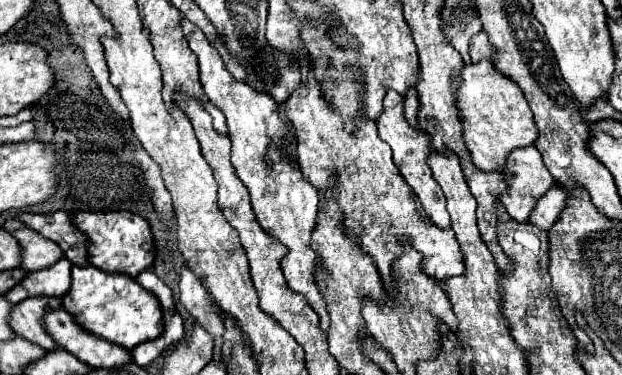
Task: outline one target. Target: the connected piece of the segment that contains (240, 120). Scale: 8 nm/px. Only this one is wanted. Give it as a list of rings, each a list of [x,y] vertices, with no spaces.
[[[186,18],[182,20],[182,28],[190,48],[198,56],[200,82],[208,100],[226,114],[230,140],[232,140],[232,164],[236,168],[236,176],[244,182],[244,186],[250,192],[252,210],[260,226],[270,236],[274,236],[284,246],[288,246],[288,254],[282,258],[282,270],[284,270],[286,282],[294,292],[300,292],[306,296],[308,304],[320,316],[320,328],[326,332],[330,318],[326,312],[326,304],[314,282],[316,254],[310,248],[310,238],[312,238],[312,230],[316,226],[316,214],[318,214],[318,192],[300,176],[298,162],[296,162],[296,168],[292,168],[292,164],[274,164],[272,168],[264,164],[264,154],[268,156],[268,144],[272,144],[272,140],[280,140],[284,132],[292,132],[292,142],[296,142],[296,130],[290,124],[284,124],[284,120],[276,112],[280,104],[272,100],[272,96],[264,92],[254,92],[250,86],[246,86],[244,82],[236,82],[226,72],[218,50],[206,40],[204,32],[200,32]]]

